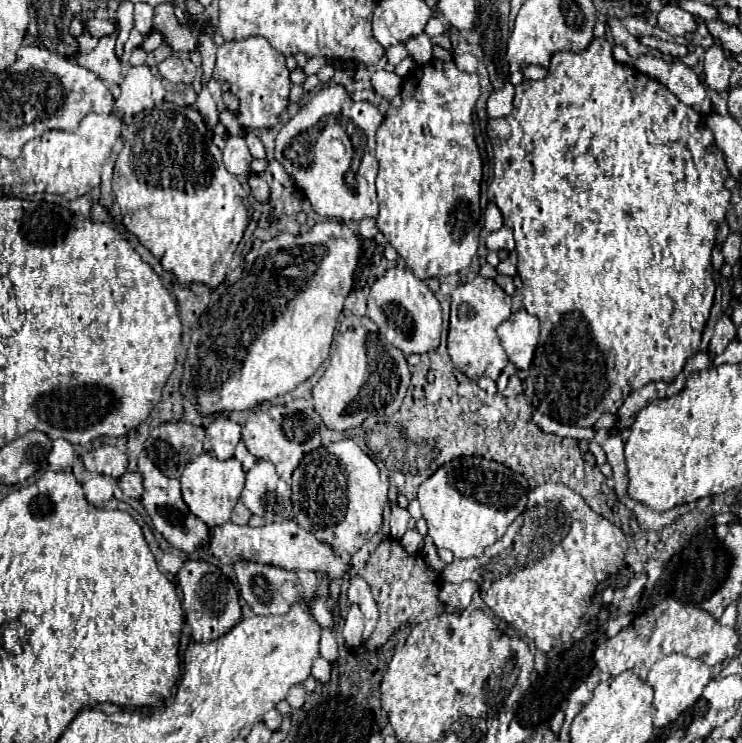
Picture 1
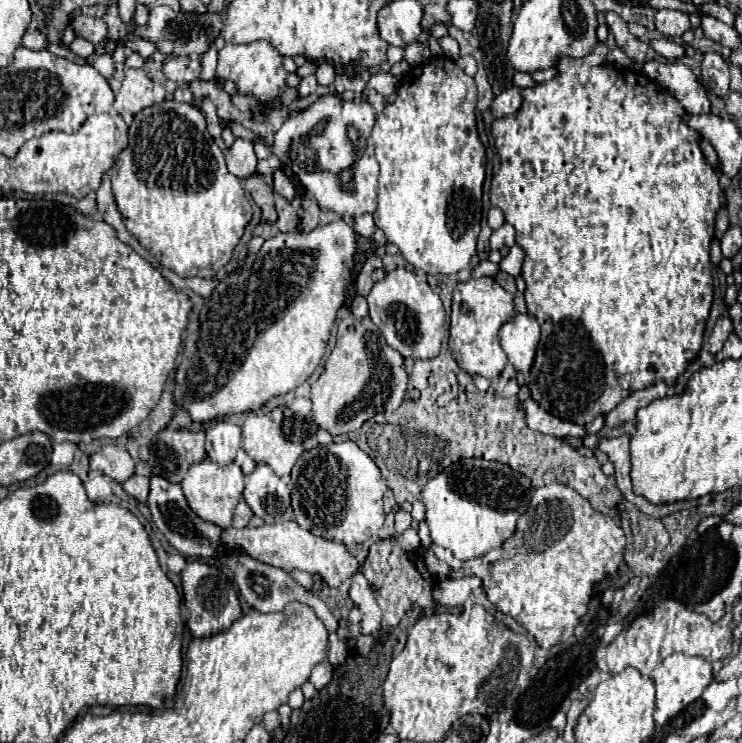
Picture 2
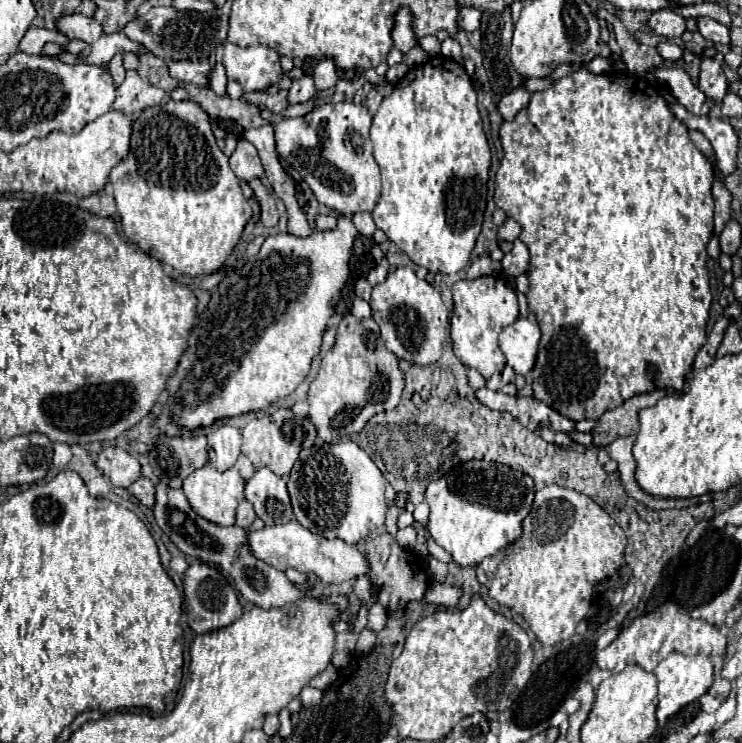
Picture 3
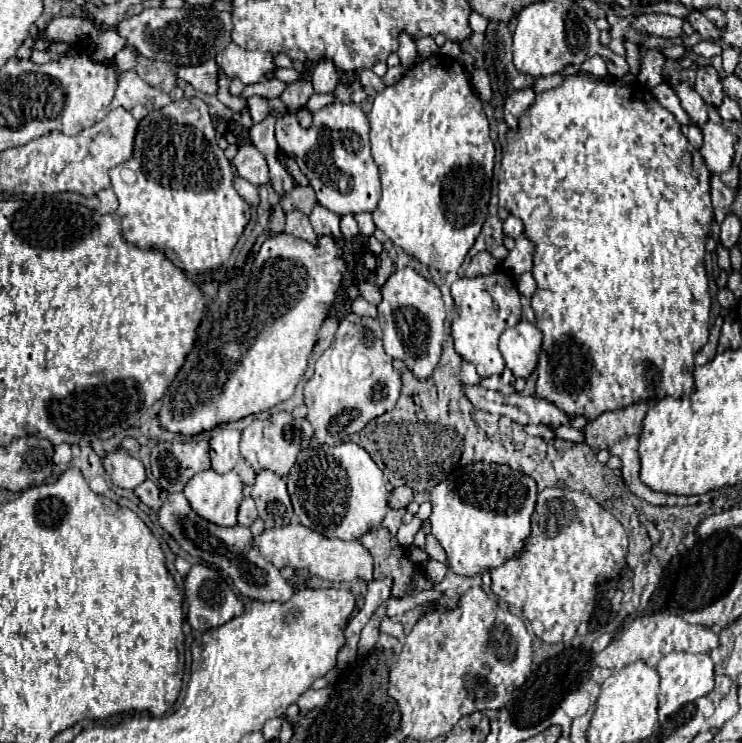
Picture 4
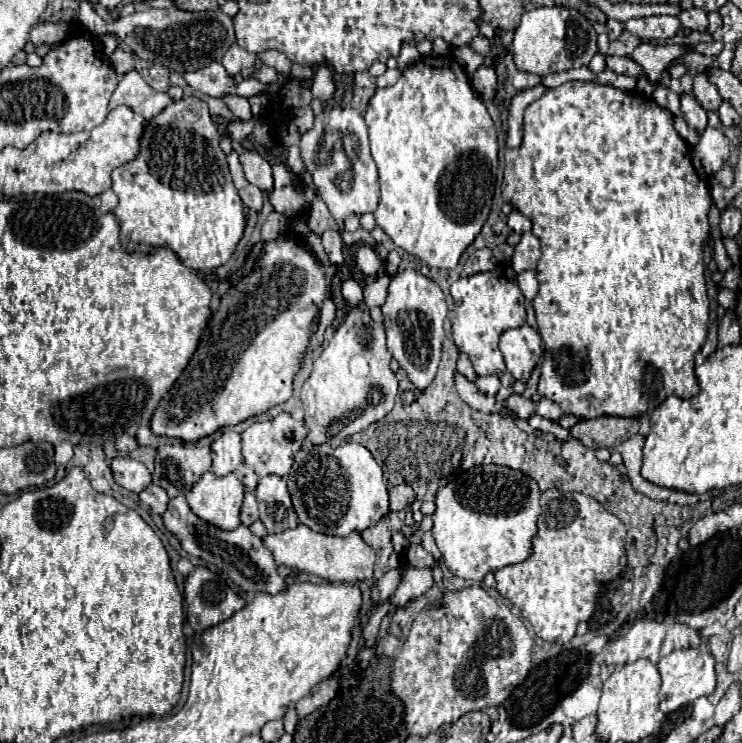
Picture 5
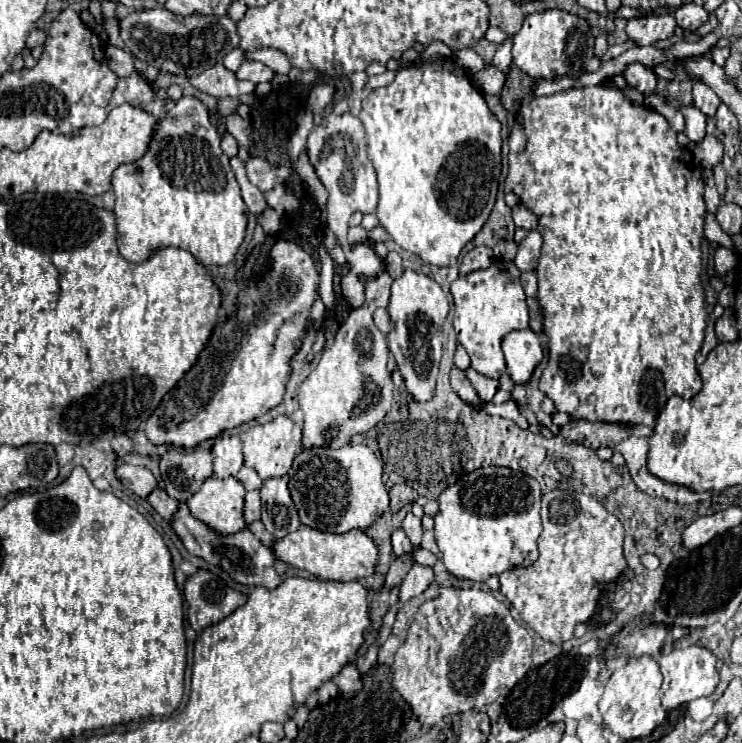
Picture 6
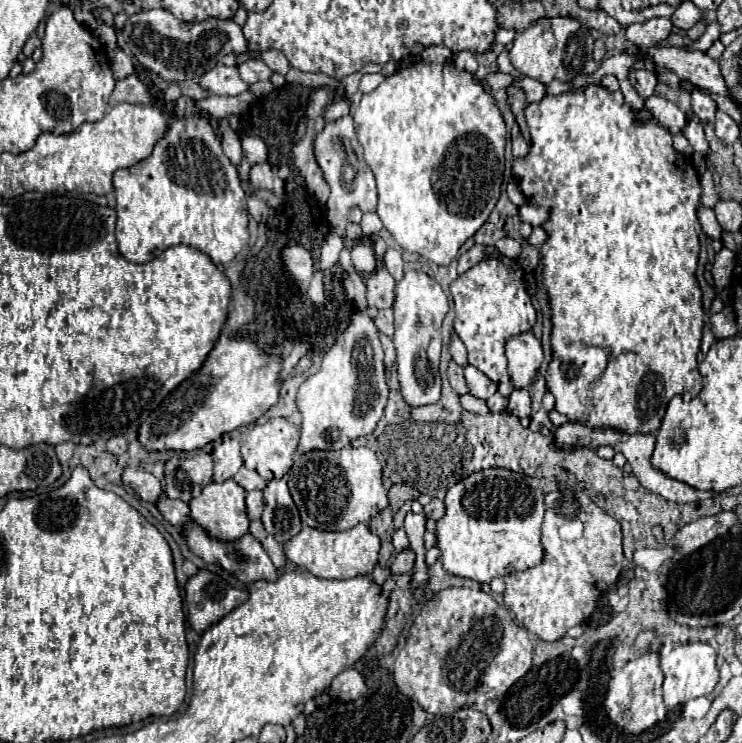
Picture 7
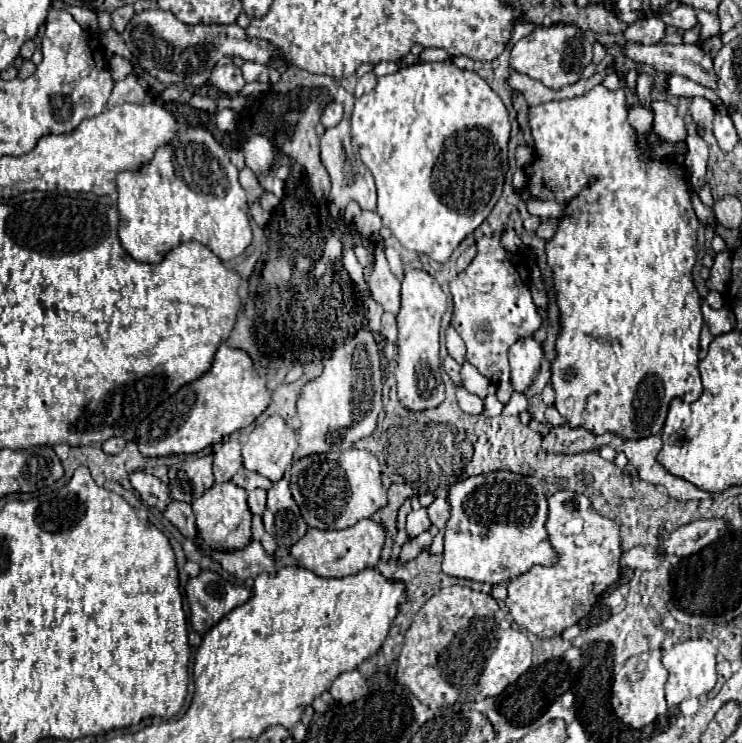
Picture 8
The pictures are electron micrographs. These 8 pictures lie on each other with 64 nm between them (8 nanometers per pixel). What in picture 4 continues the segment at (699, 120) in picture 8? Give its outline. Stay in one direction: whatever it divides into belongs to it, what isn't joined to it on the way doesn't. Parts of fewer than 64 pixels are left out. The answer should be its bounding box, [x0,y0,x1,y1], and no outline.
[696,64,724,106]

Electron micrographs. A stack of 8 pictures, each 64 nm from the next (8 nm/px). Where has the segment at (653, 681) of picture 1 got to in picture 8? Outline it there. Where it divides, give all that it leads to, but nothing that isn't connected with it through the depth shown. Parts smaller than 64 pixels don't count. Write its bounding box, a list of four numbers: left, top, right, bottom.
[662,638,716,706]

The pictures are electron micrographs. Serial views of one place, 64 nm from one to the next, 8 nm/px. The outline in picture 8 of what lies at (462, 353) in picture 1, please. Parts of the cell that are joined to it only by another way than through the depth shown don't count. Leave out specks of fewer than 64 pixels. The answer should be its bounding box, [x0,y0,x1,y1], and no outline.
[450,236,542,384]

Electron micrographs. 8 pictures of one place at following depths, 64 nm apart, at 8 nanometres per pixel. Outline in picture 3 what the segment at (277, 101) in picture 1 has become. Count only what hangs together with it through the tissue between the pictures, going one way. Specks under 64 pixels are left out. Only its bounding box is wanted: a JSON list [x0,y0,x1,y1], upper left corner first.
[222,42,284,92]

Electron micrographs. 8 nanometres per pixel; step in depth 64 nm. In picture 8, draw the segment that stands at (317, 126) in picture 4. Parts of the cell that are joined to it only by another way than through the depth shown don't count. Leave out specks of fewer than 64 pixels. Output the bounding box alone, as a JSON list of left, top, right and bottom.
[320,118,376,220]

